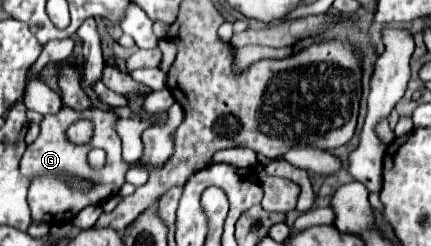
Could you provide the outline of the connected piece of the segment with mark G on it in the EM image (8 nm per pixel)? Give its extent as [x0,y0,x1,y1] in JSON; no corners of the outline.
[20,109,128,223]

